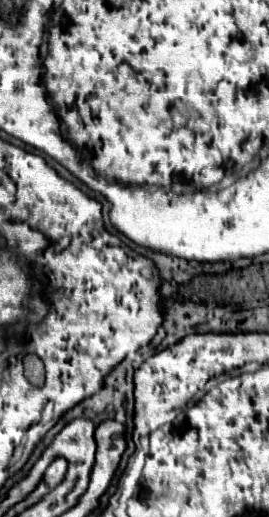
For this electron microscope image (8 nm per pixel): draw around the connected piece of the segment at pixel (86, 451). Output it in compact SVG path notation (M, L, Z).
M80 417L62 427L54 441L42 451L38 461L50 465L54 457L64 457L70 459L70 463L82 463L82 475L90 475L94 465L94 451L94 423L86 417Z

